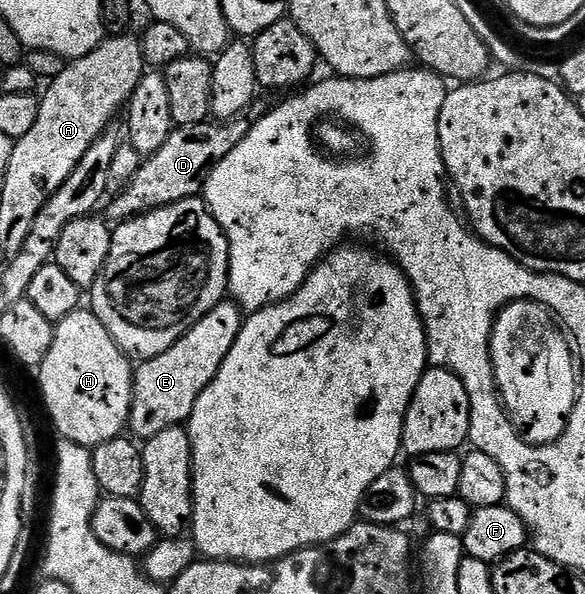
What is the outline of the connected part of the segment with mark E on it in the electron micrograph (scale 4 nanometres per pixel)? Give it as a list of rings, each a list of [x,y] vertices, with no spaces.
[[[222,300],[206,315],[202,315],[202,319],[198,319],[198,323],[194,323],[194,327],[190,327],[190,331],[186,331],[186,335],[182,335],[182,339],[178,339],[174,347],[170,347],[170,351],[162,351],[162,355],[154,355],[154,359],[141,361],[135,366],[132,406],[128,416],[128,429],[133,438],[147,439],[158,435],[158,431],[166,431],[166,427],[184,425],[187,422],[188,416],[194,411],[194,403],[198,403],[198,395],[206,391],[214,375],[218,375],[218,367],[222,367],[226,355],[230,355],[230,347],[234,347],[234,339],[238,339],[245,320],[245,314],[235,301]]]

